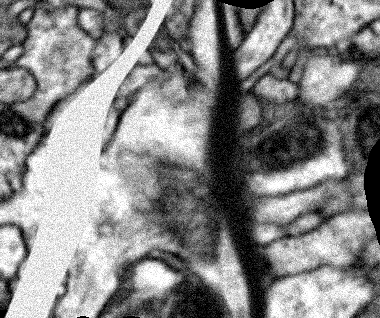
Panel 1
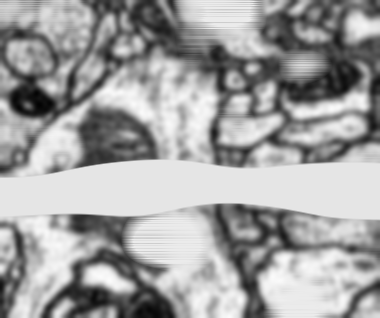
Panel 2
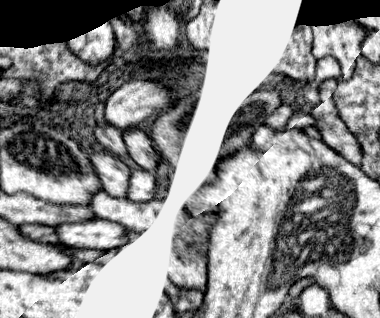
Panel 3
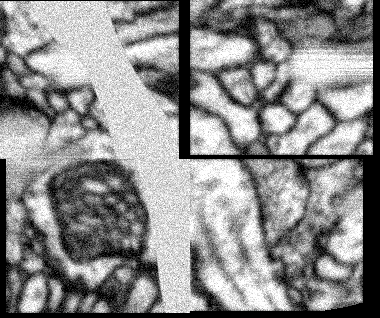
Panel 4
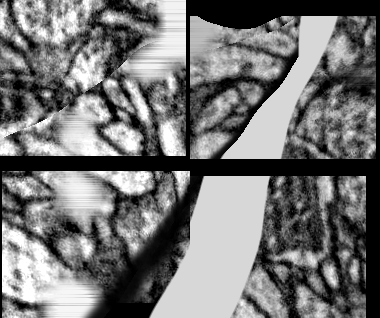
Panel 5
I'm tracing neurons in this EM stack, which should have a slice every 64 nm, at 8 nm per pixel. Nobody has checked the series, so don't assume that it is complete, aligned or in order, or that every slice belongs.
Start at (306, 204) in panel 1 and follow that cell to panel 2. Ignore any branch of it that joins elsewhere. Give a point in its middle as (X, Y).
(348, 129)

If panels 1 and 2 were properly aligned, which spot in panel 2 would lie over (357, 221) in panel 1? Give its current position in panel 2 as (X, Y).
(371, 154)

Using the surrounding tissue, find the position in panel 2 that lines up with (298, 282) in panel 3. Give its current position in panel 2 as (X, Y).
(118, 260)

